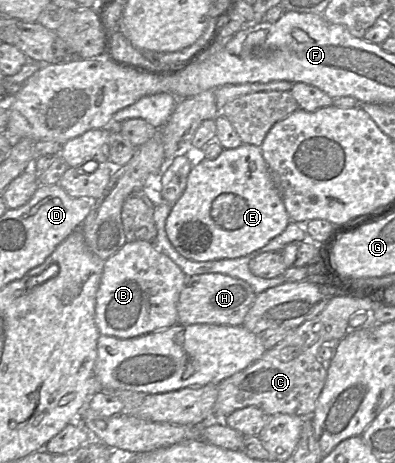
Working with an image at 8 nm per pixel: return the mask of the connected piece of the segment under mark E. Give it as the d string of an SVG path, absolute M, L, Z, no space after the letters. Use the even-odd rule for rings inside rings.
M243 143L237 148L224 148L217 158L204 158L192 166L185 190L172 205L165 229L170 242L182 256L193 261L211 261L246 256L282 233L289 222L260 147Z

